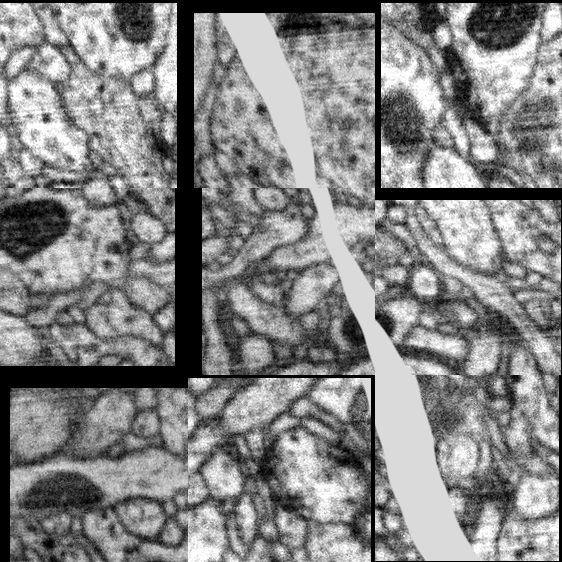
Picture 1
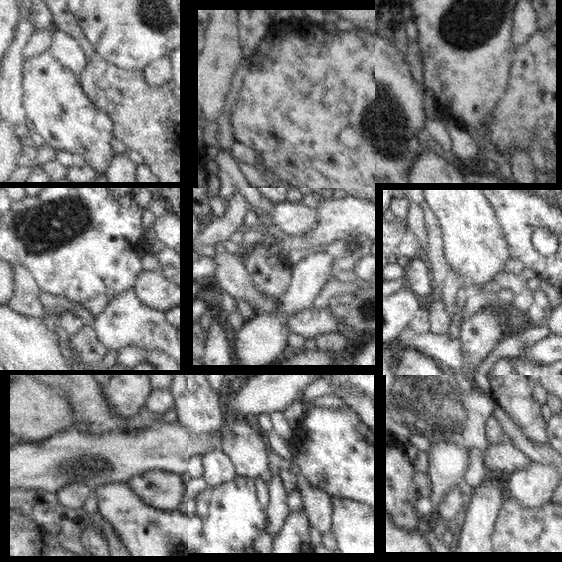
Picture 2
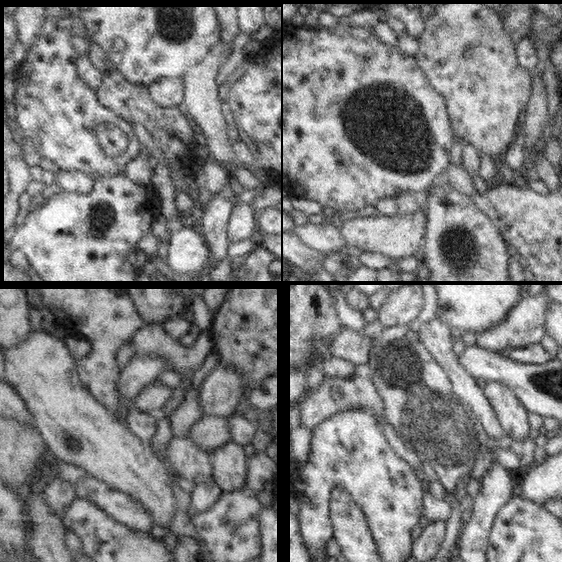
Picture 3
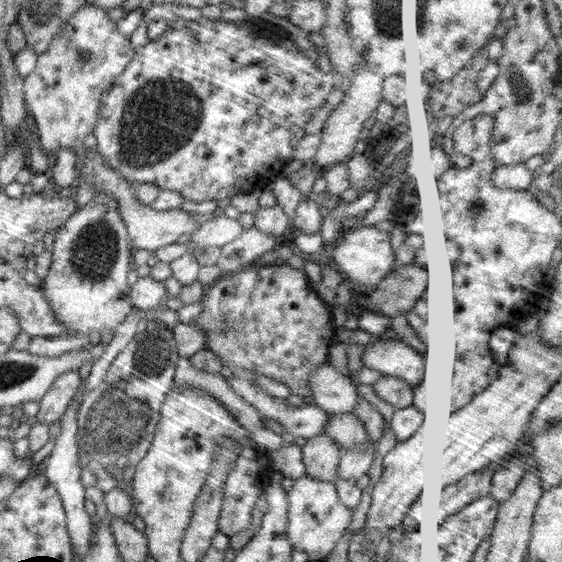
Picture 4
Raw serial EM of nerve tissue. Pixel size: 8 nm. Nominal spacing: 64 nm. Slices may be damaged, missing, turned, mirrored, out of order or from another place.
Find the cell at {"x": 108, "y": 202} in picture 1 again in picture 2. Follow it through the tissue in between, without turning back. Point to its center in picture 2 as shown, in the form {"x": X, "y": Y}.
{"x": 123, "y": 175}

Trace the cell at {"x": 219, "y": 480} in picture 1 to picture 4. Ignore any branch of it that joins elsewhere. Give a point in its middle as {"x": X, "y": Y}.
{"x": 319, "y": 456}

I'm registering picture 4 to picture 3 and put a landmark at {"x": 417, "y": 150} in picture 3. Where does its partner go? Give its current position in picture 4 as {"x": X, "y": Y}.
{"x": 132, "y": 147}

